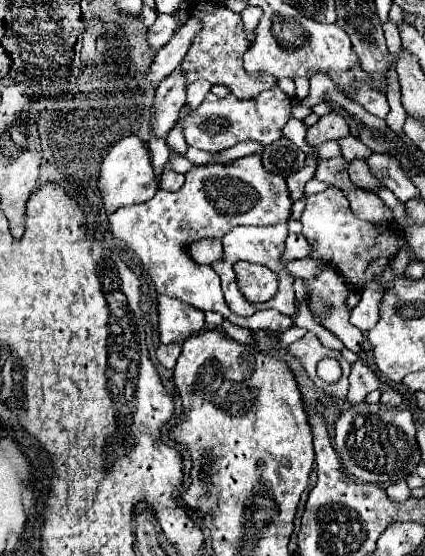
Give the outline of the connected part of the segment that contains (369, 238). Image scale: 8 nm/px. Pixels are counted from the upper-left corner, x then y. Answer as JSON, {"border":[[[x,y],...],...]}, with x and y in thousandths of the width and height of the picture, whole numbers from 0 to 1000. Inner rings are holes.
{"border":[[[774,336],[769,344],[722,358],[708,401],[713,423],[736,441],[732,462],[760,473],[784,473],[784,480],[793,480],[835,516],[859,516],[868,505],[878,505],[882,495],[901,491],[934,451],[958,437],[948,423],[929,426],[911,405],[873,405],[864,397],[845,397],[826,383],[816,354],[788,336]]]}

